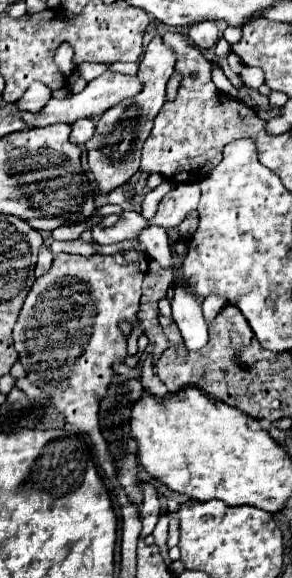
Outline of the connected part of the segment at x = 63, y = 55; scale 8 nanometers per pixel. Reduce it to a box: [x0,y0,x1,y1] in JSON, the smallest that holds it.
[54,43,80,85]

